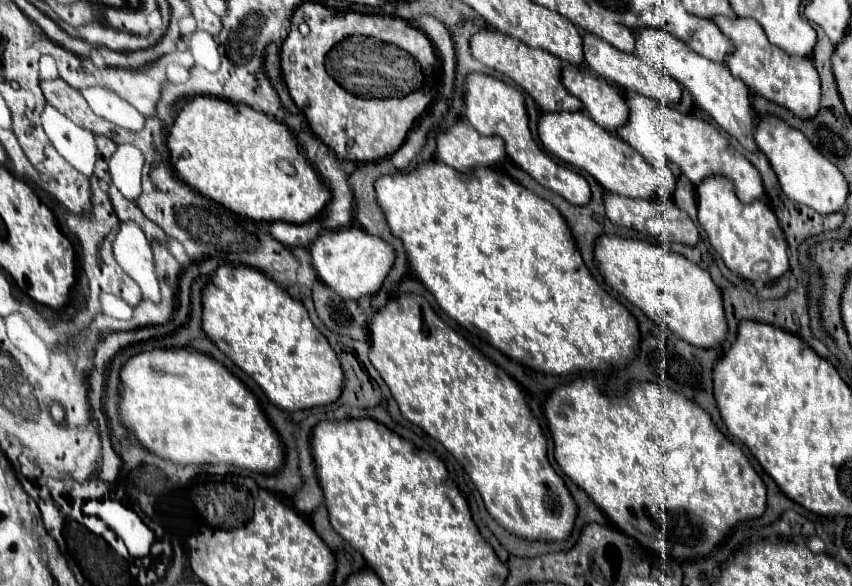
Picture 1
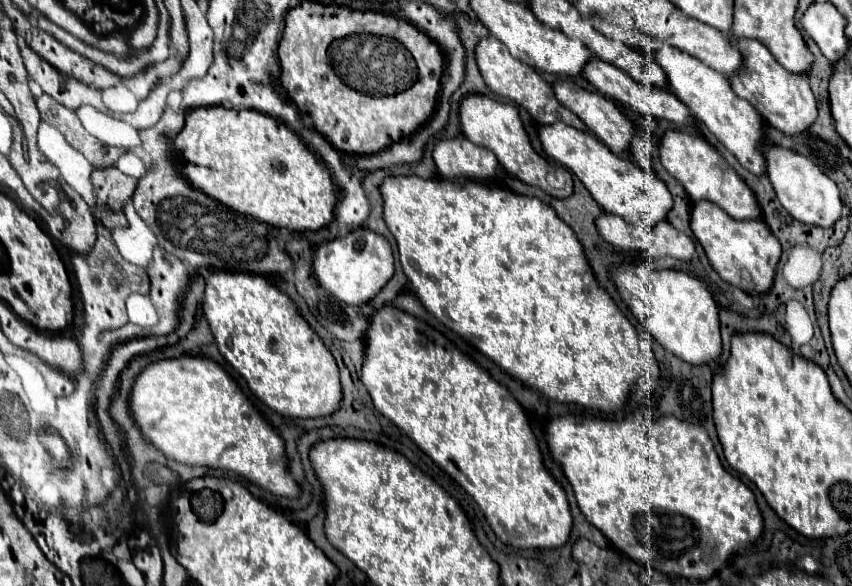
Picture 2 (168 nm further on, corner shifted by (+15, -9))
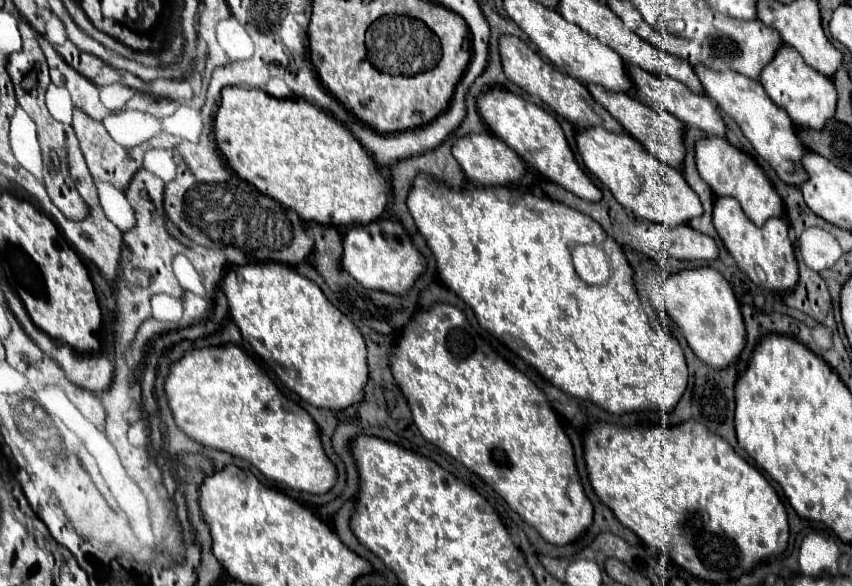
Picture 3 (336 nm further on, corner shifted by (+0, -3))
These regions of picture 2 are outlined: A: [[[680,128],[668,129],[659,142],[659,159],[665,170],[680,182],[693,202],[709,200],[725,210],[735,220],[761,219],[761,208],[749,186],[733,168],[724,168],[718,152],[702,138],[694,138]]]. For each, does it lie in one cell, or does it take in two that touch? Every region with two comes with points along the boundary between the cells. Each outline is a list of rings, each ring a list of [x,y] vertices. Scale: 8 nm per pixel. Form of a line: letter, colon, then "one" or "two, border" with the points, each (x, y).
A: one

